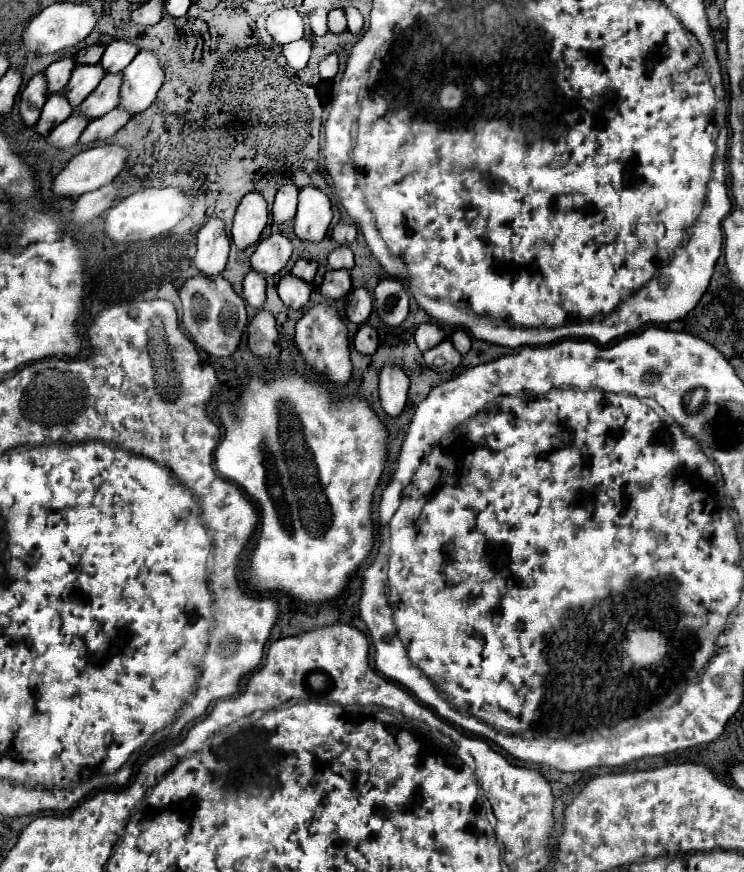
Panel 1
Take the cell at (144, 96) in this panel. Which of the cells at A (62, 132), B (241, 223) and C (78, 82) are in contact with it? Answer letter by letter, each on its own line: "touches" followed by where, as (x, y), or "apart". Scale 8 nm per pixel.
A: apart
B: apart
C: apart

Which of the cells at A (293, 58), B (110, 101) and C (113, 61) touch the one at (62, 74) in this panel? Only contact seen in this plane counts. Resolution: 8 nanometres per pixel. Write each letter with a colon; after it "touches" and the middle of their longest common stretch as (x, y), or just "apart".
A: apart
B: apart
C: apart

